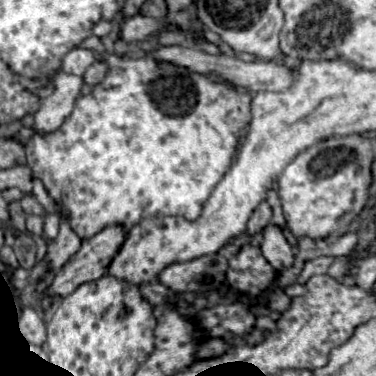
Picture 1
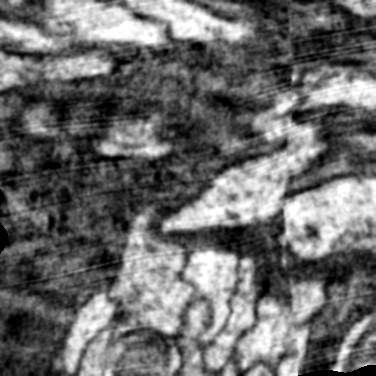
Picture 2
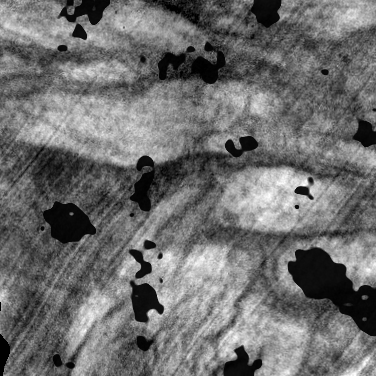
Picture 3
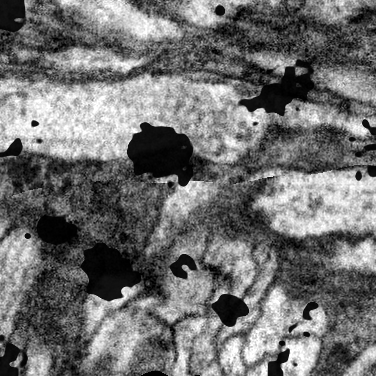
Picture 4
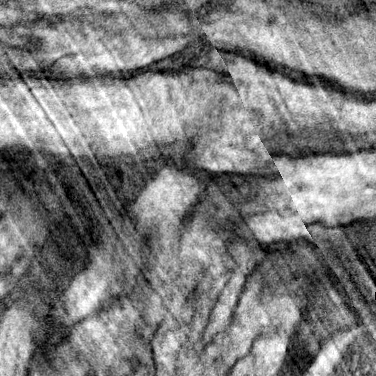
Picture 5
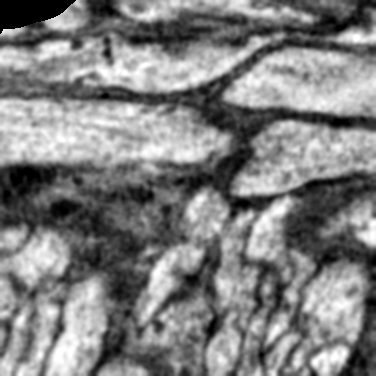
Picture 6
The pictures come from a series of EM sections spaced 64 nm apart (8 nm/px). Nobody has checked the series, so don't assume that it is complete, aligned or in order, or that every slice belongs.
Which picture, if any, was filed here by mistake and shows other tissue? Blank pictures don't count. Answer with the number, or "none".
1

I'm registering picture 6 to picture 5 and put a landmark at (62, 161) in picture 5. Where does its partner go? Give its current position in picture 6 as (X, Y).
(87, 189)

